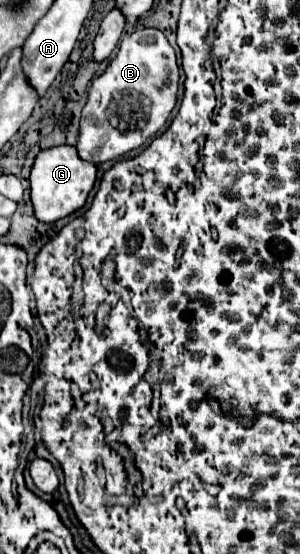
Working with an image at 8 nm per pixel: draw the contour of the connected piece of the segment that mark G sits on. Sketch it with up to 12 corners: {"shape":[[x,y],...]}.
{"shape":[[75,146],[41,150],[29,178],[35,216],[81,208],[97,166]]}

